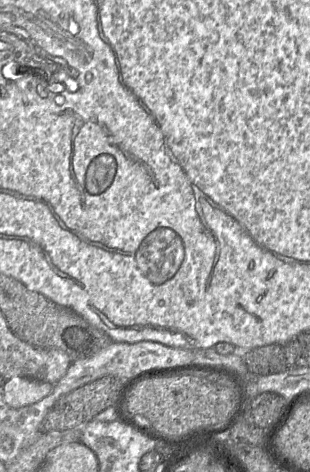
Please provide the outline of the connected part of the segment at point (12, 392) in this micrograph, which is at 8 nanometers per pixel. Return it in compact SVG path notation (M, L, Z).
M15 376L6 379L2 393L6 404L18 409L32 405L53 391L54 385L49 382Z

